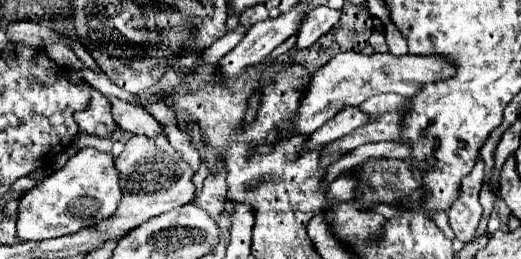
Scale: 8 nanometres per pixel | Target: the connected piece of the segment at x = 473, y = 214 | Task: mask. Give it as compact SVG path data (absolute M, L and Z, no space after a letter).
M479 159L475 169L471 171L471 175L467 175L463 181L461 197L457 201L453 201L451 209L447 211L449 225L461 243L469 243L475 239L479 221L483 217L483 207L479 203L479 191L483 185L483 171L485 171L485 165Z

